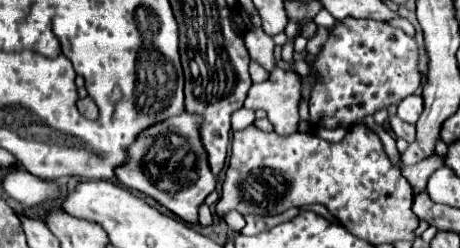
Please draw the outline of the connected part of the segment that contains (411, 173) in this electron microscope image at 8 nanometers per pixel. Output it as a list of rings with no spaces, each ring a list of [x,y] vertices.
[[[434,151],[430,157],[426,157],[424,161],[420,161],[416,167],[408,167],[408,169],[402,171],[402,173],[404,173],[404,177],[412,183],[414,193],[418,193],[418,191],[424,191],[424,189],[426,189],[426,181],[428,181],[428,177],[432,175],[432,171],[436,171],[436,169],[442,167],[442,165],[444,165],[444,159]]]

